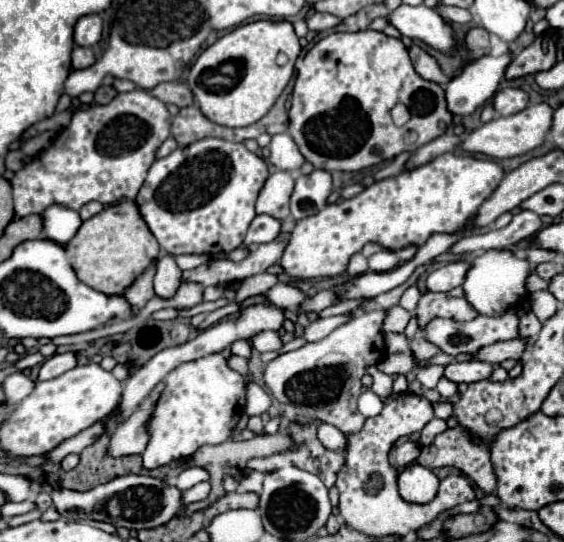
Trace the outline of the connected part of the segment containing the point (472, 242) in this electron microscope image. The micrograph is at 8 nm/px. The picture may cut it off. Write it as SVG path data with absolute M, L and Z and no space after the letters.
M521 210L501 230L489 230L489 232L483 232L483 234L461 236L459 242L453 244L451 252L463 254L463 252L473 252L473 250L509 248L509 246L525 240L525 238L531 238L539 230L541 230L541 218L531 210Z

